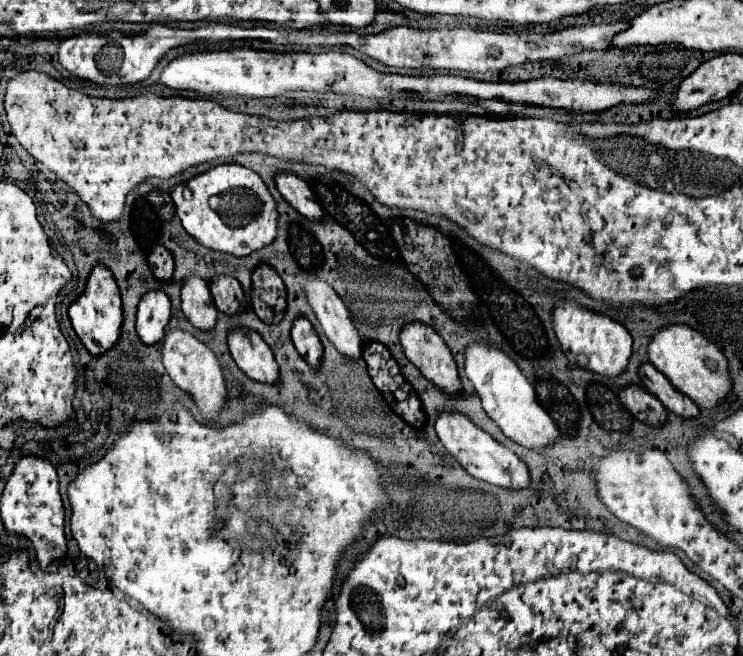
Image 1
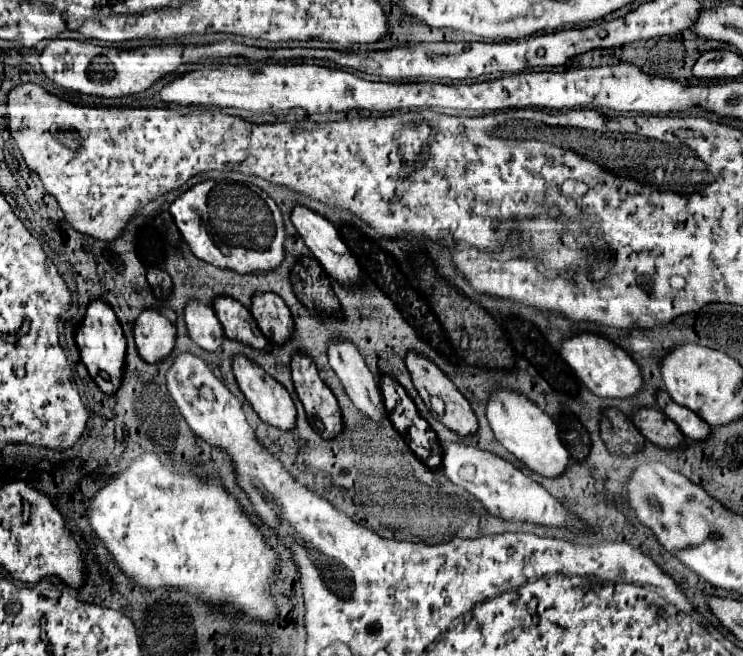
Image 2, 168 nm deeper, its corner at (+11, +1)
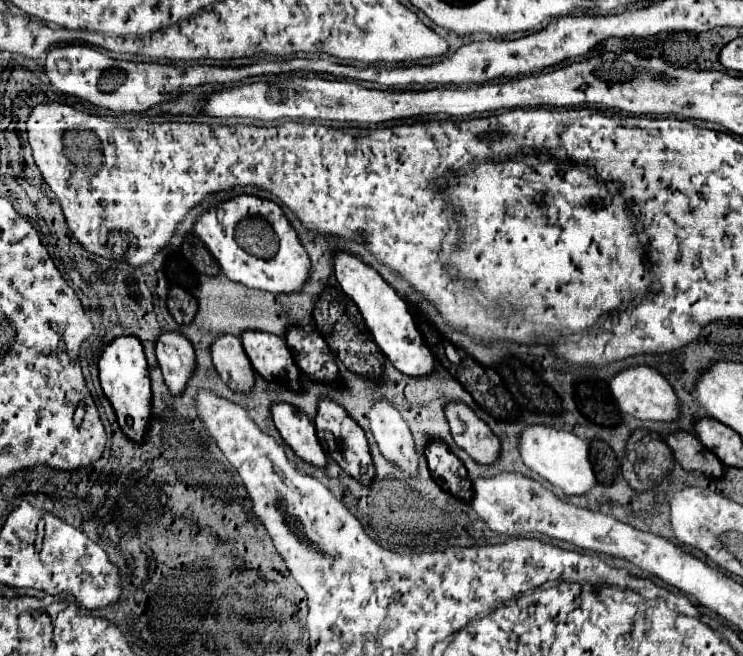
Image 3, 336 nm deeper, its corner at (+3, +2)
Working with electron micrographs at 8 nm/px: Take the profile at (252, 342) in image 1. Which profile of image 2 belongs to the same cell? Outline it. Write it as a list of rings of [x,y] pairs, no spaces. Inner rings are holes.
[[[244,354],[234,356],[232,370],[242,394],[252,404],[256,414],[266,424],[288,430],[296,418],[296,408],[288,390]]]

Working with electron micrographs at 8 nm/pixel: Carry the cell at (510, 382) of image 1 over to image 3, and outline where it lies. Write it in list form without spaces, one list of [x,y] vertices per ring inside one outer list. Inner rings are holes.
[[[528,427],[528,431],[520,435],[520,453],[526,467],[554,487],[560,487],[566,495],[586,495],[596,483],[588,457],[588,443],[574,433],[556,431],[554,427]]]

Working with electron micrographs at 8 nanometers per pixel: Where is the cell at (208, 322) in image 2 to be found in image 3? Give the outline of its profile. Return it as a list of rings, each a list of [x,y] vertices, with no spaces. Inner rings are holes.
[[[222,335],[212,345],[212,359],[220,379],[234,391],[250,393],[256,373],[242,347],[242,341],[234,335]]]

